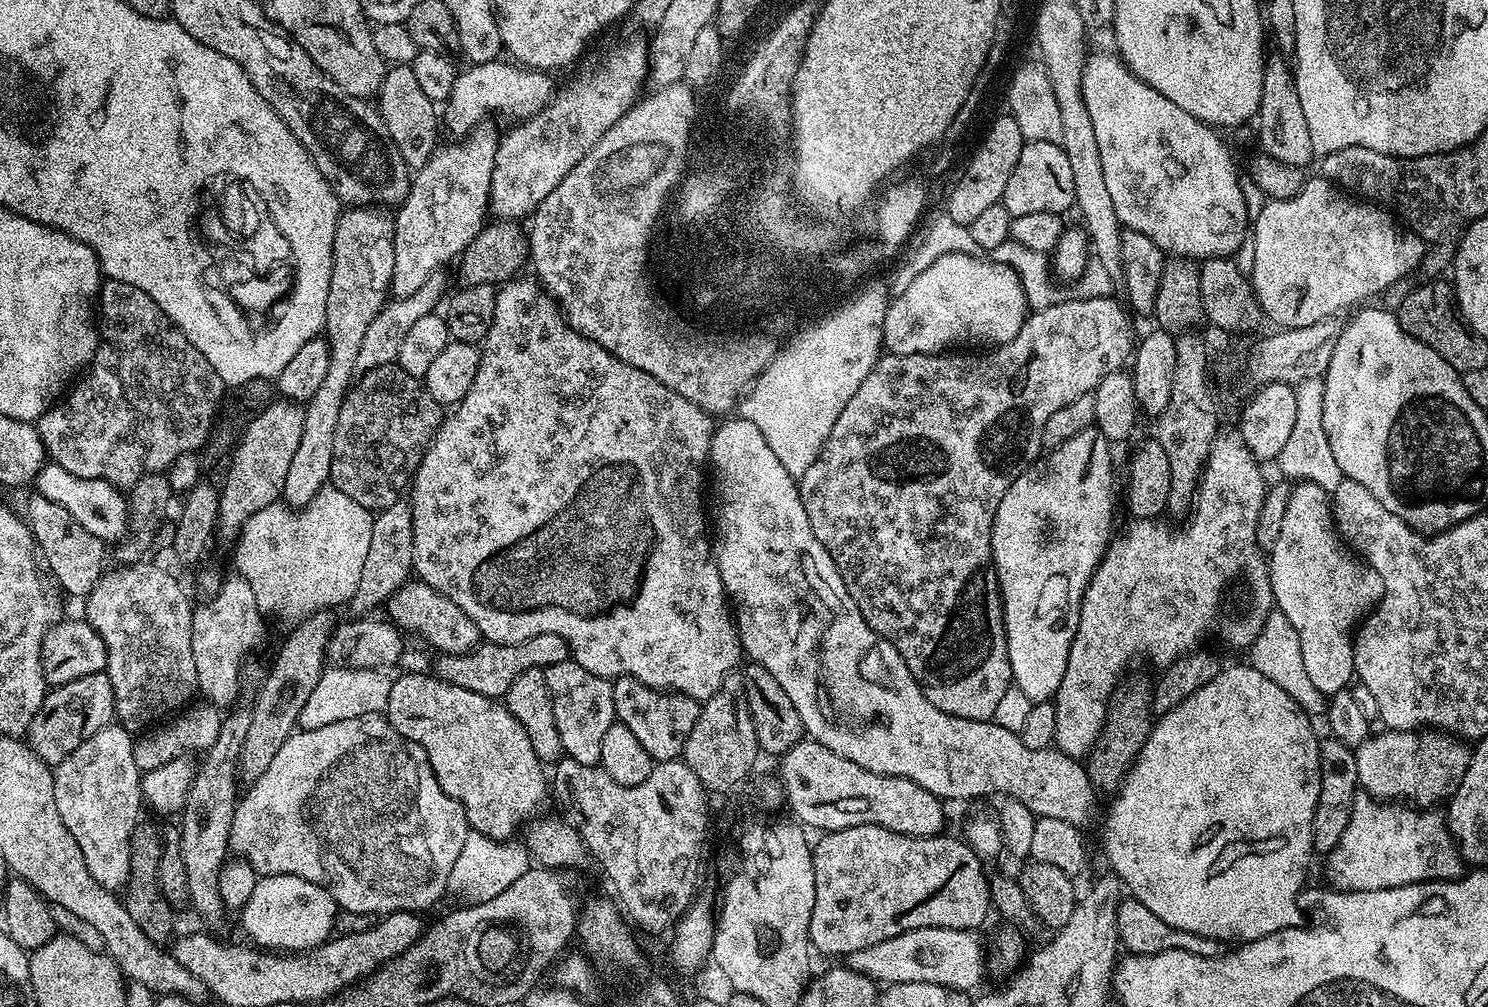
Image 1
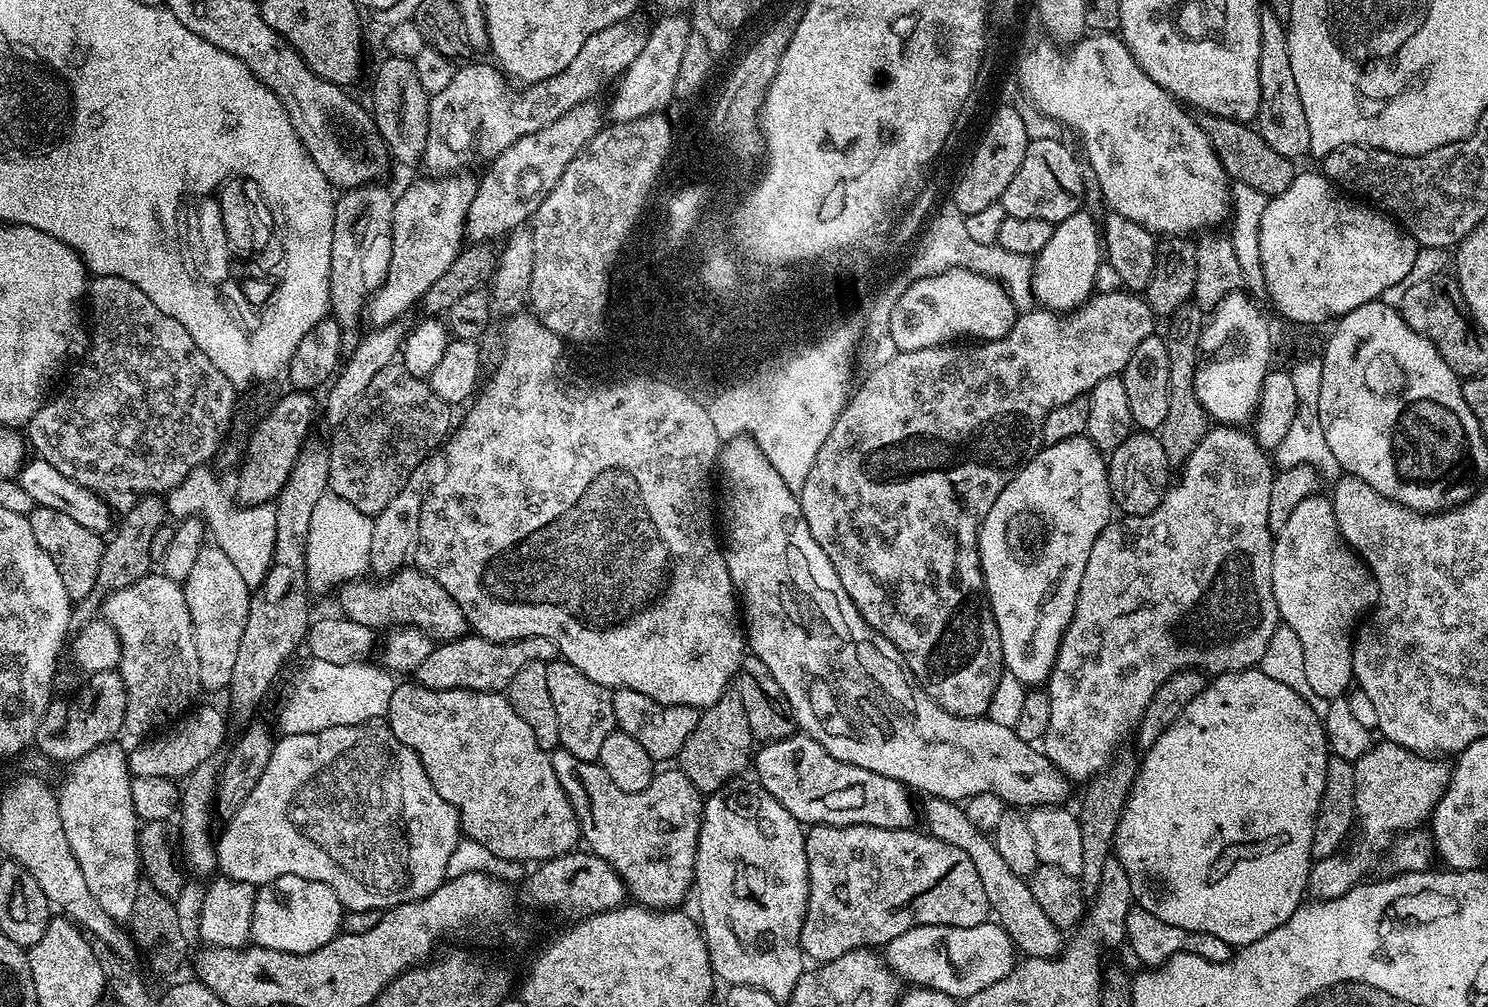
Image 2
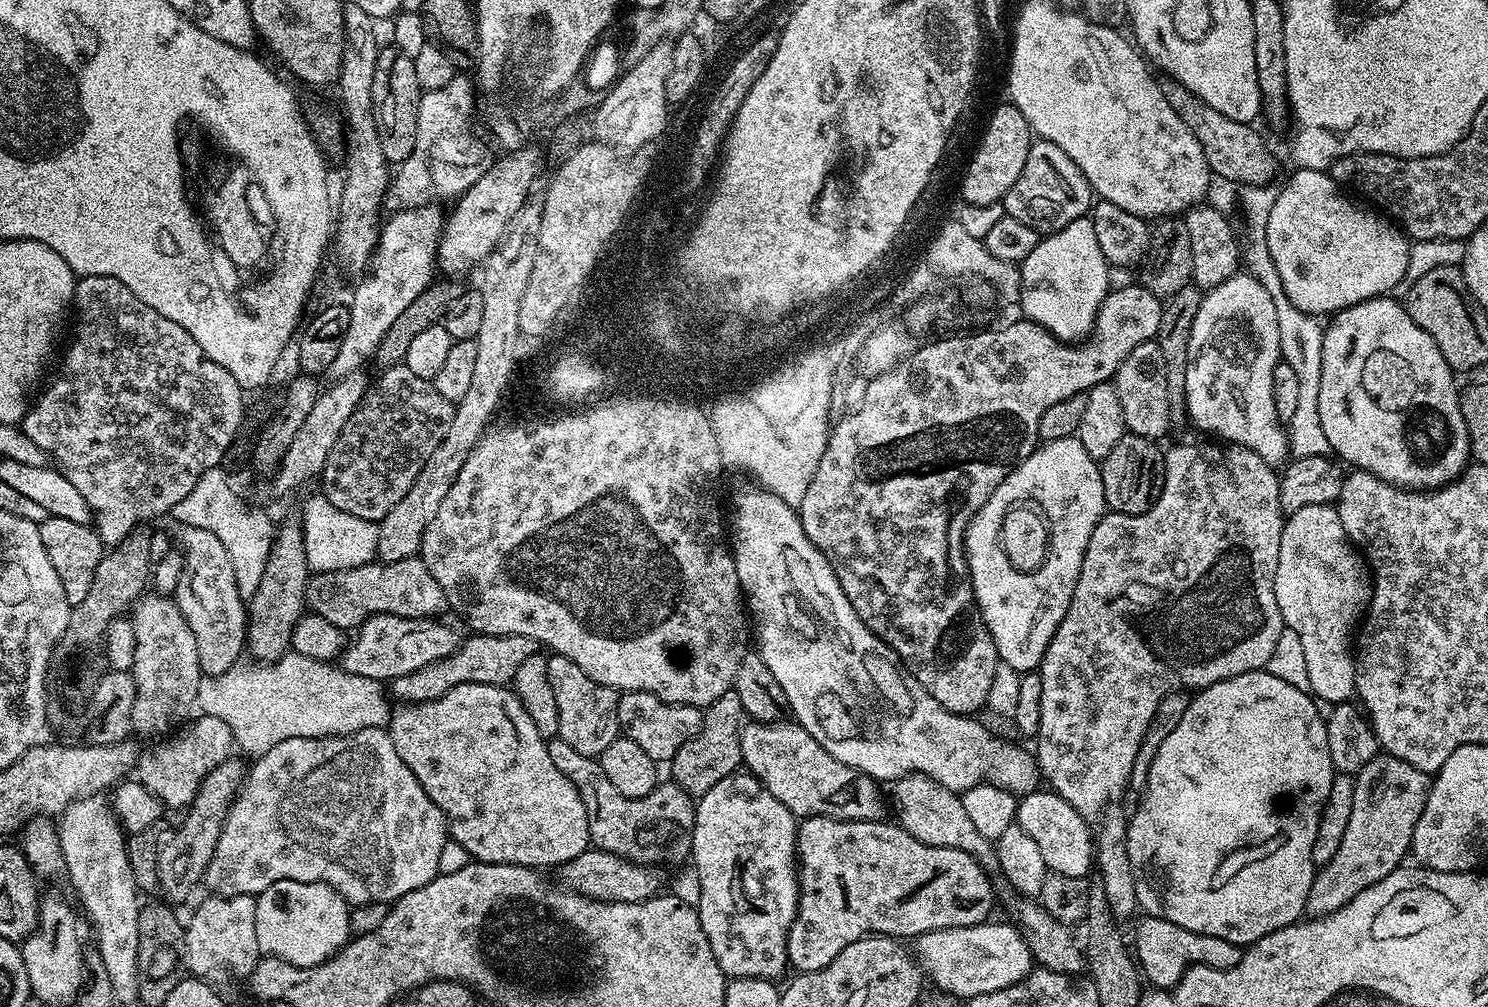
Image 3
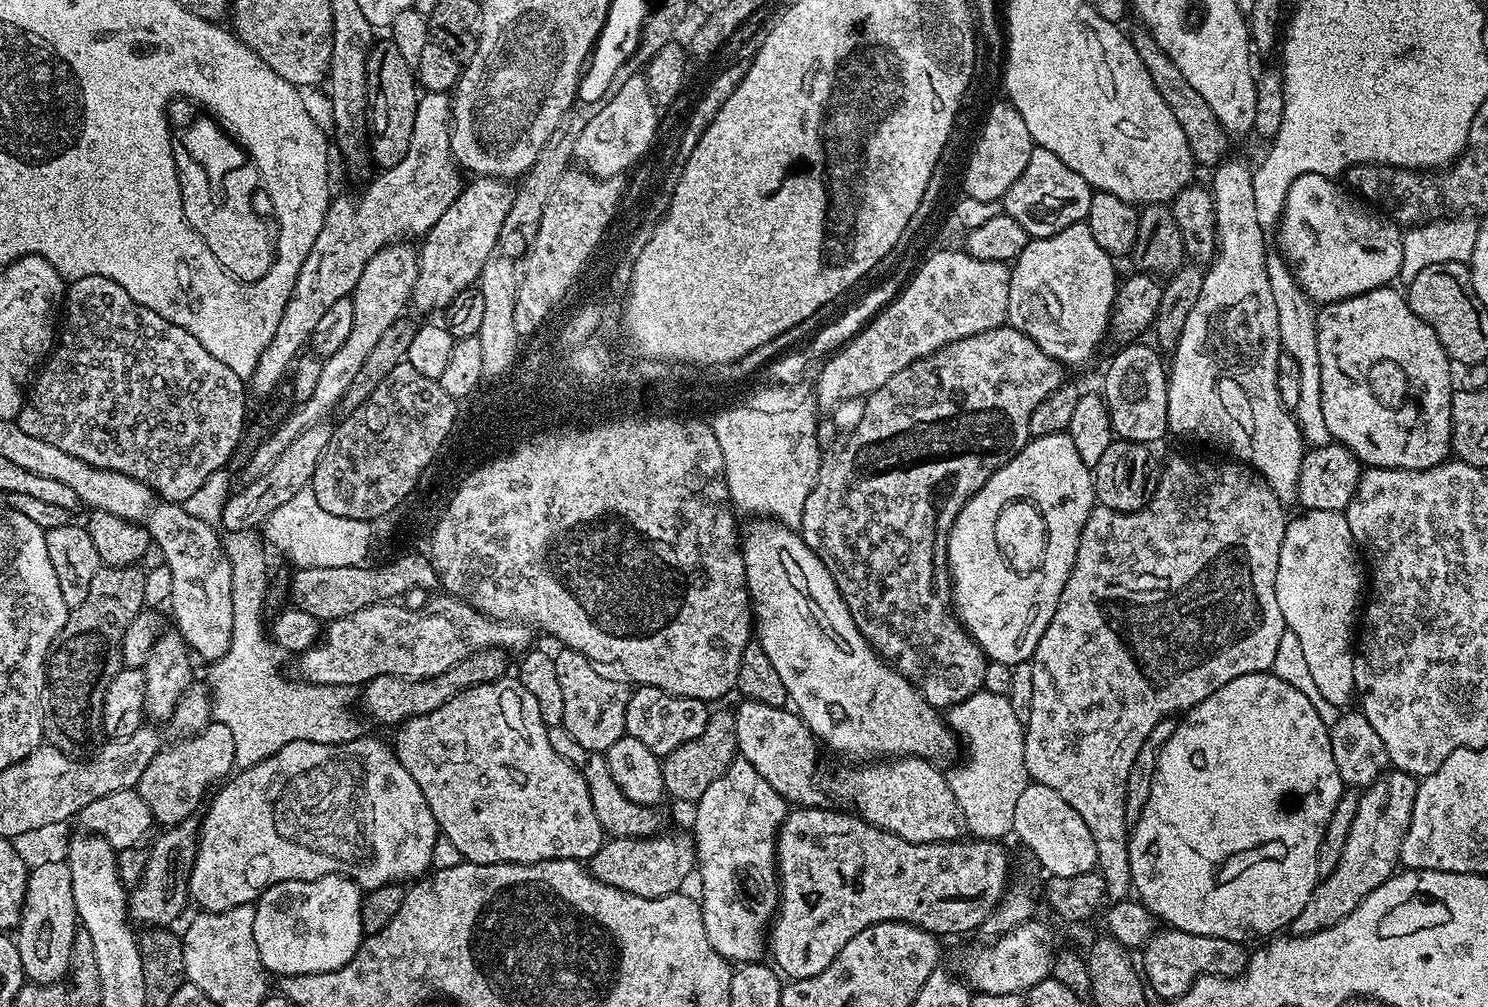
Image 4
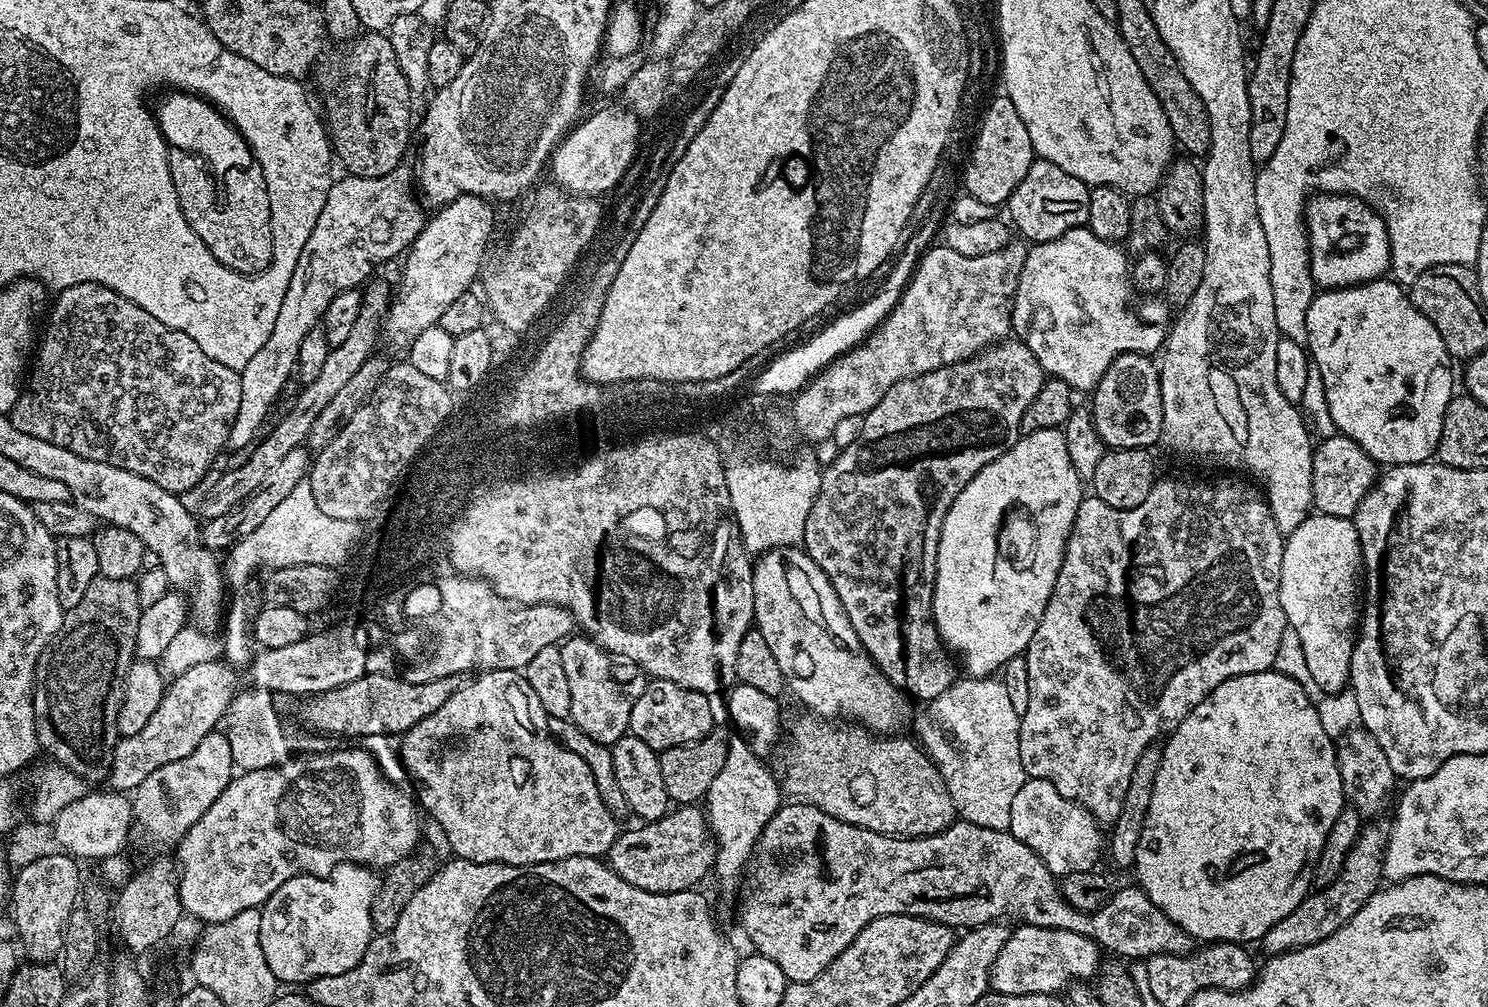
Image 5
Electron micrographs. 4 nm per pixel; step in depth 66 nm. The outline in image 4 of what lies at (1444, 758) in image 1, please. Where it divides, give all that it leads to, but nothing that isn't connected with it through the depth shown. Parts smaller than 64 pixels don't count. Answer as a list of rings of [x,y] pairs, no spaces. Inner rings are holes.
[[[1386,770],[1369,788],[1363,789],[1358,814],[1354,814],[1350,834],[1346,834],[1346,846],[1342,846],[1342,858],[1338,858],[1336,869],[1317,883],[1310,902],[1306,902],[1298,918],[1294,918],[1291,935],[1309,936],[1342,922],[1342,918],[1364,901],[1370,890],[1378,890],[1378,886],[1397,871],[1402,838],[1410,826],[1417,783],[1417,777],[1408,772]]]

